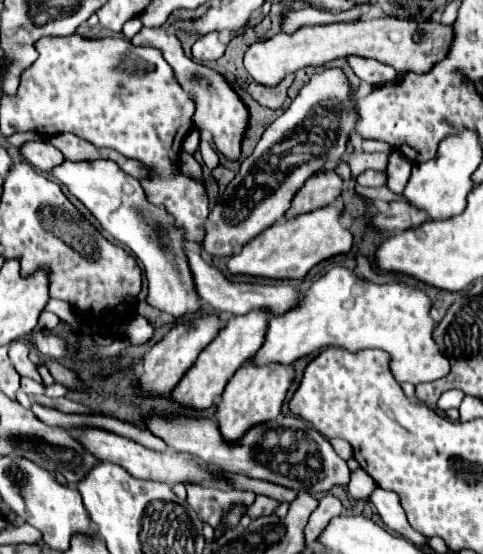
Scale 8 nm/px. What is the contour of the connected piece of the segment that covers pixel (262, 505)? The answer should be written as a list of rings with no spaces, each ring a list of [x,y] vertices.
[[[256,495],[254,503],[246,507],[246,515],[250,519],[258,519],[258,517],[264,517],[264,515],[270,515],[280,503],[272,497],[266,497],[266,495]]]

